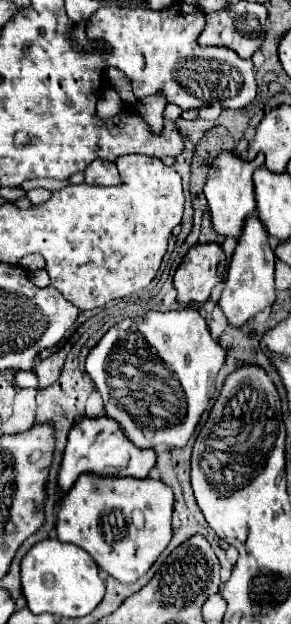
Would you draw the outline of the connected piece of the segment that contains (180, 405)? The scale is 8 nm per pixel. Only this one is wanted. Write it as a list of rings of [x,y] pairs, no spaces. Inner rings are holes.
[[[195,308],[147,312],[117,322],[87,356],[87,372],[105,402],[105,414],[119,422],[127,438],[139,448],[183,448],[201,420],[213,392],[215,376],[225,362],[225,348],[211,336],[205,318]]]

